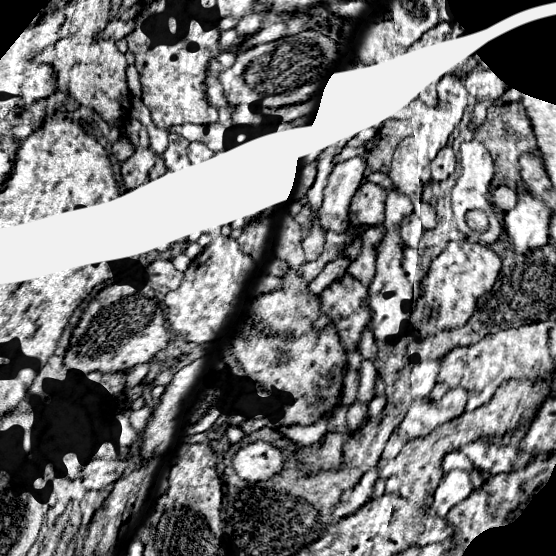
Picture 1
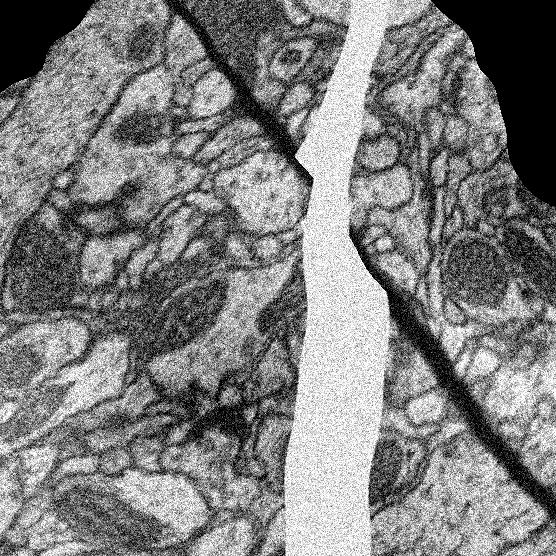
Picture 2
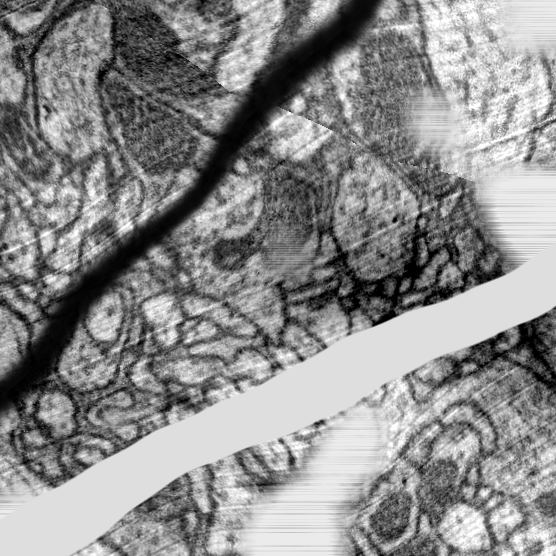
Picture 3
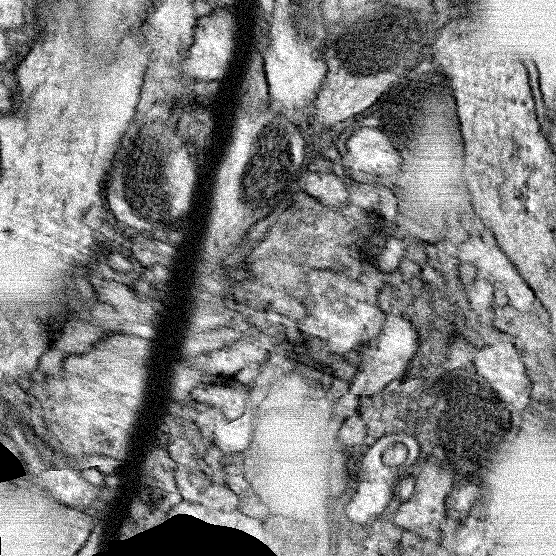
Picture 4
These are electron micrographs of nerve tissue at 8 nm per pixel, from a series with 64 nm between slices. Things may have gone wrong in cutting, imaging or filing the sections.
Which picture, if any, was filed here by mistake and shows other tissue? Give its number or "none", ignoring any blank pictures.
none

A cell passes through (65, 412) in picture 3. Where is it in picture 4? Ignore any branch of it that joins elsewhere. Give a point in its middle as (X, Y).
(432, 486)

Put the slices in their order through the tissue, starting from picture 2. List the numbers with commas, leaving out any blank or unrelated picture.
2, 4, 1, 3

